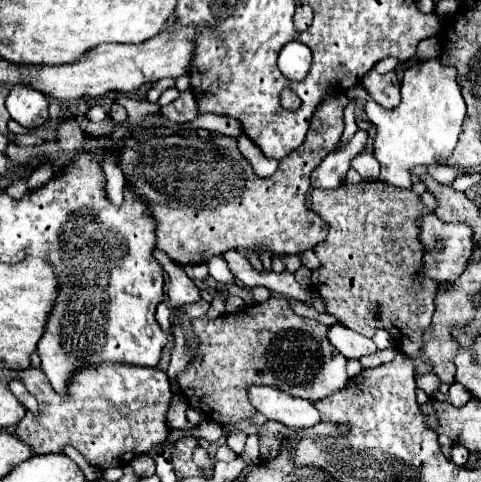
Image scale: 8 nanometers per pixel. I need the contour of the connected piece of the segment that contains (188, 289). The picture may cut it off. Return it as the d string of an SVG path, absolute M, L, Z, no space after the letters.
M155 250L157 260L161 260L165 272L169 274L169 288L167 288L167 298L169 298L169 306L171 308L179 308L185 304L193 304L197 302L199 296L199 288L193 286L191 278L185 274L183 266L177 266L171 258L167 258L167 254Z

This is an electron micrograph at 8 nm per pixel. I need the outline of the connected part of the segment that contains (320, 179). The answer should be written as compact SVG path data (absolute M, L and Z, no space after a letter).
M357 130L355 136L345 146L341 146L333 154L329 154L321 162L321 166L317 170L313 170L311 186L313 188L337 188L337 186L341 186L347 170L351 168L351 160L355 156L359 156L363 152L363 148L367 146L367 138L369 138L369 134L365 130Z

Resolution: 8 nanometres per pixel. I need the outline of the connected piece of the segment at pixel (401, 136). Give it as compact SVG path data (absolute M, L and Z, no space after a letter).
M431 58L405 70L401 82L401 104L393 110L385 110L373 102L361 84L349 89L346 96L348 99L366 100L365 112L377 128L373 156L381 164L381 182L389 182L397 188L411 188L409 170L413 166L437 164L437 156L447 158L457 146L465 118L465 102L457 84L457 70L453 66L441 64L441 58Z

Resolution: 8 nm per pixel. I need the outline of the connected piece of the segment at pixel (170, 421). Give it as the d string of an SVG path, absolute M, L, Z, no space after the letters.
M174 394L171 399L170 407L166 416L166 422L169 428L181 430L195 428L195 425L192 425L186 419L185 413L187 408L187 402L177 394Z

